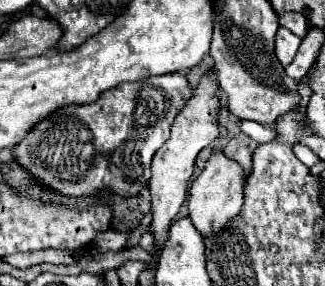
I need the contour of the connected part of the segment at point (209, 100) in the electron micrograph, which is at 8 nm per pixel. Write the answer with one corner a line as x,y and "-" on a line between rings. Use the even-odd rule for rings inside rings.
211,69
201,77
199,85
193,91
193,97
187,101
187,105
175,117
175,123
171,127
171,137
153,155
149,191
151,191
151,211
153,211
153,235
155,235
155,241
157,241
159,249
161,249
161,243
165,243
165,235
169,231
171,219
179,213
179,209
185,201
189,177
191,177
193,165
195,165
195,157
199,155
199,151
205,145
209,145
219,135
219,97
217,97
217,89
219,89
219,81
215,79
215,73

